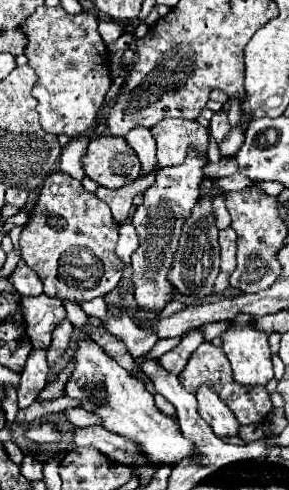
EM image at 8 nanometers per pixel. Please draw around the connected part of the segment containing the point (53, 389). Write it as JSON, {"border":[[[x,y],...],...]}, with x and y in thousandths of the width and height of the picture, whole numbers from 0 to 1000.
{"border":[[[235,735],[235,747],[215,755],[208,767],[187,771],[187,780],[173,780],[138,804],[131,816],[187,816],[201,808],[221,808],[221,784],[235,780],[235,763],[249,759],[249,735]]]}

